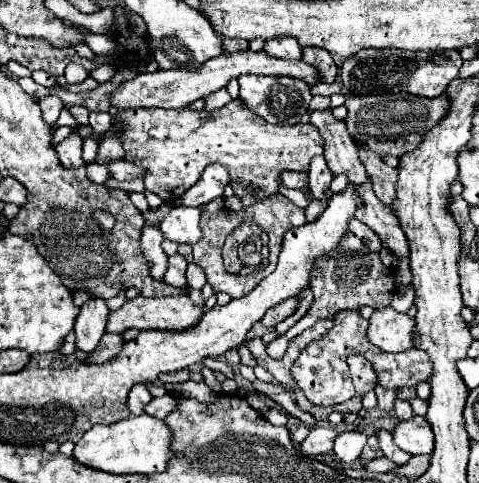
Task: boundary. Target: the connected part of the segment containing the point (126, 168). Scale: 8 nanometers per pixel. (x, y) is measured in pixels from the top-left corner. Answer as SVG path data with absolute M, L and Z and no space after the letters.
M123 159L115 161L115 165L109 165L109 173L117 181L131 181L131 179L143 179L145 177L145 169L137 167L135 163L127 163Z

